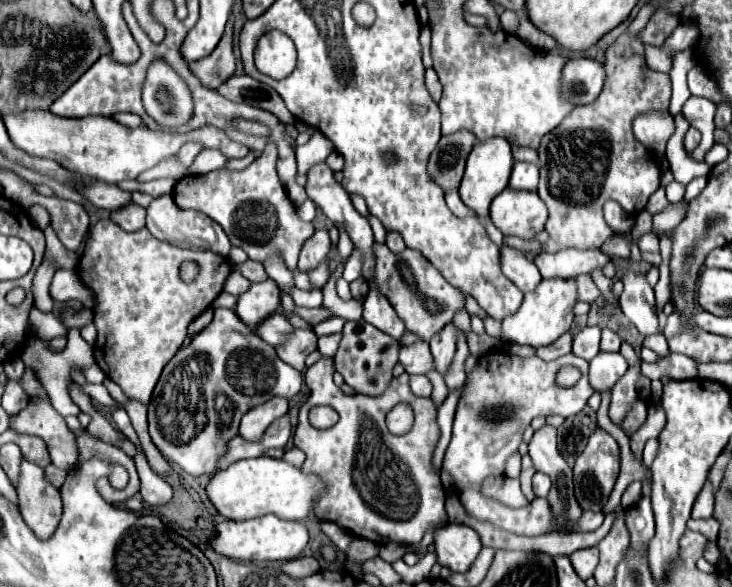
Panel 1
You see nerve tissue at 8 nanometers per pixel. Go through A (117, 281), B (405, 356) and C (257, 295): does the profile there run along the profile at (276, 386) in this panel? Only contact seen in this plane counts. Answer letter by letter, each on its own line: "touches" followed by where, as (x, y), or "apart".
A: touches (160, 374)
B: apart
C: touches (239, 318)

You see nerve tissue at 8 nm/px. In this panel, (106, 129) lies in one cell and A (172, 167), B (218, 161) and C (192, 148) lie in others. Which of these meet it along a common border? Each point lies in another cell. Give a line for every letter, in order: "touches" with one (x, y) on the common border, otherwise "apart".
A: touches (155, 166)
B: touches (217, 150)
C: touches (190, 141)

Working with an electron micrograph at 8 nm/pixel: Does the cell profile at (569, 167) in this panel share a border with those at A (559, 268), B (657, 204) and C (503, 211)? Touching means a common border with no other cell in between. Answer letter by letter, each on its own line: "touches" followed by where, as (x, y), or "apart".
A: touches (570, 248)
B: touches (651, 196)
C: touches (546, 207)

